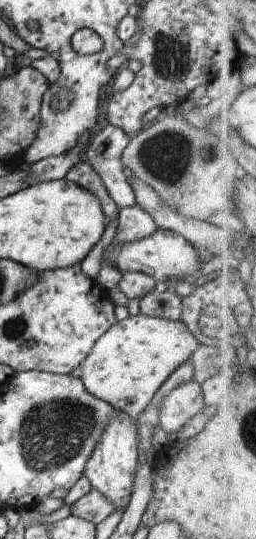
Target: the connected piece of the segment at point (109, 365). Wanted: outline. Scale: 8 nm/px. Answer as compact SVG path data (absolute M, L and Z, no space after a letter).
M140 312L111 325L94 343L76 373L94 397L126 411L138 429L140 413L150 405L156 391L172 373L191 359L199 344L182 321L150 317Z

